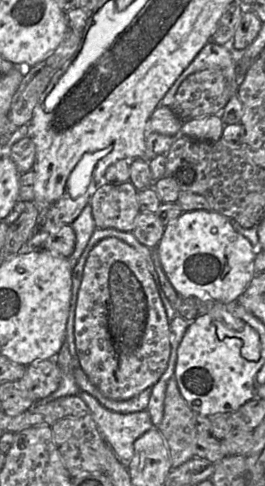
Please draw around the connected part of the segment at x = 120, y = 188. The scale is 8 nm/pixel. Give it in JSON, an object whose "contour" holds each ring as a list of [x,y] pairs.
{"contour":[[[130,181],[102,182],[89,202],[97,228],[133,232],[140,207],[138,190]]]}

